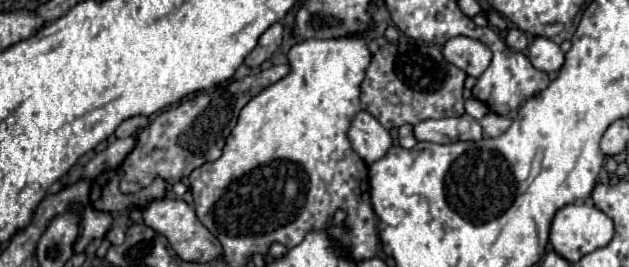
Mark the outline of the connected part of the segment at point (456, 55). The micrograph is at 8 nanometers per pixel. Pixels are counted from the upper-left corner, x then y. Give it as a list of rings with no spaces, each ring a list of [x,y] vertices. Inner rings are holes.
[[[468,37],[448,39],[442,53],[446,61],[450,61],[452,65],[458,65],[458,69],[462,69],[466,75],[472,75],[472,77],[480,77],[492,61],[490,49],[480,41],[474,41]]]

